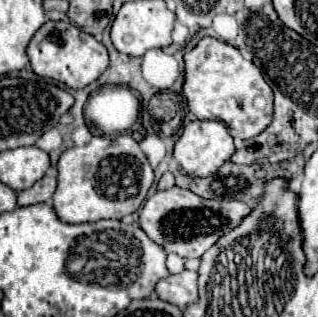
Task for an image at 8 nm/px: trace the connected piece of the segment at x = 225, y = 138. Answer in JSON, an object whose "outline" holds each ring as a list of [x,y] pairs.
{"outline":[[[193,120],[183,128],[181,138],[175,142],[173,158],[179,164],[181,174],[187,174],[191,178],[197,176],[211,176],[219,170],[221,164],[225,164],[235,152],[233,138],[223,122],[217,120]]]}

